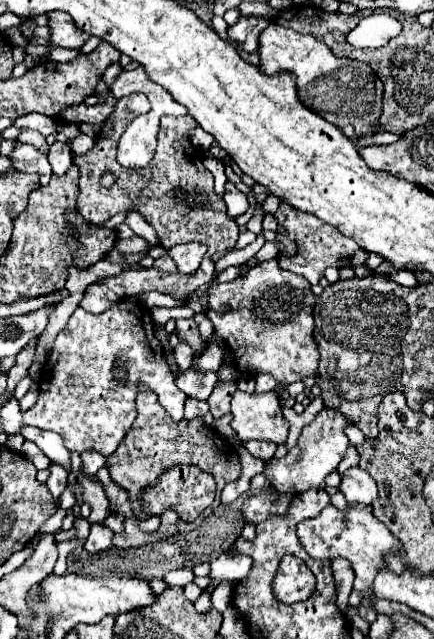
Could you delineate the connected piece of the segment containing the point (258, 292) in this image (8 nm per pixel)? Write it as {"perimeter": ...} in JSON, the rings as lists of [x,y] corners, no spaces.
{"perimeter":[[[276,259],[264,261],[250,269],[244,277],[230,283],[212,285],[208,289],[208,319],[216,335],[232,349],[240,373],[268,373],[282,385],[312,377],[318,369],[318,347],[314,343],[314,317],[310,315],[316,295],[304,277],[280,269]]]}

